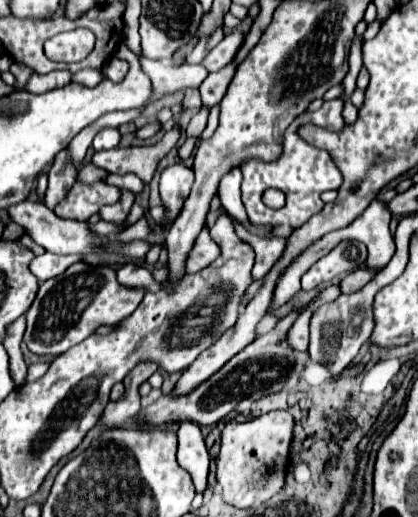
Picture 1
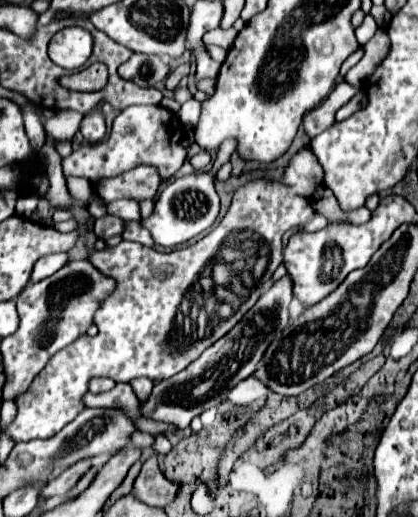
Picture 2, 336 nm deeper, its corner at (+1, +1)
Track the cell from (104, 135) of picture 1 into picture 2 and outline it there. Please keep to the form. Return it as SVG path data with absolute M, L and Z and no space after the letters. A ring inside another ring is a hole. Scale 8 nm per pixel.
M99 107L83 117L79 131L81 131L81 135L85 137L87 143L103 141L103 137L105 137L105 119L103 119Z

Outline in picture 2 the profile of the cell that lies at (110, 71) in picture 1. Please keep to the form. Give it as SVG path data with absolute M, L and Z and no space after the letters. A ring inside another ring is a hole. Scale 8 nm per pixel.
M135 53L127 63L119 67L119 75L143 87L153 87L157 81L163 81L169 73L169 67L155 55Z

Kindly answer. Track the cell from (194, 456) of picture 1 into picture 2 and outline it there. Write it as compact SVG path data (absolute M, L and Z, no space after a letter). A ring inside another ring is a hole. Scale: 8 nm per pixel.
M135 433L135 437L131 437L131 443L133 445L139 445L141 449L151 449L153 443L155 443L155 437L149 435L149 433Z

